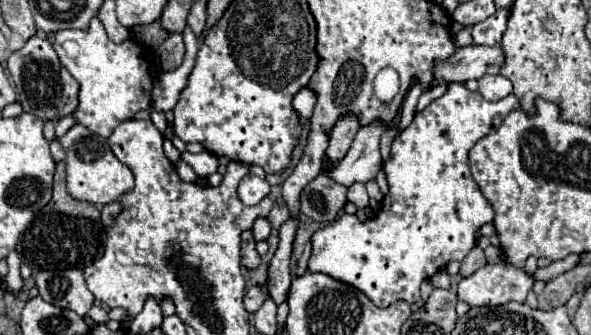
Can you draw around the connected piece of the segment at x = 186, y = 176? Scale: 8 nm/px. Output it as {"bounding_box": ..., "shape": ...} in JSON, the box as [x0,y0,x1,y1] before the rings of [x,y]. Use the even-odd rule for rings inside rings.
{"bounding_box":[175,161,197,183],"shape":[[[177,161],[175,163],[175,167],[177,167],[177,173],[179,173],[179,177],[185,181],[185,183],[193,183],[195,179],[197,179],[197,175],[195,175],[195,171],[185,163],[185,161]]]}

